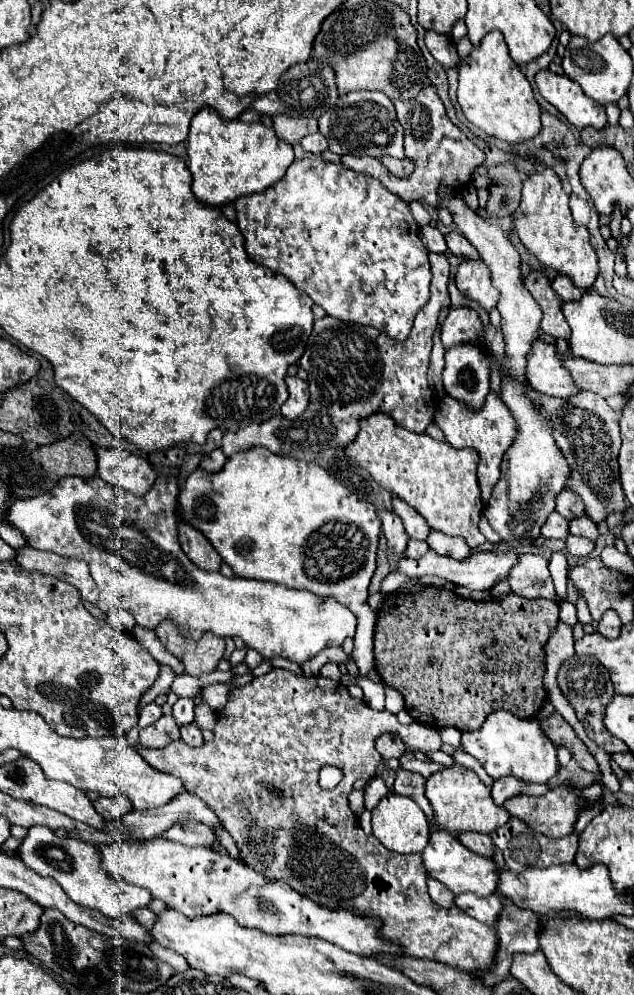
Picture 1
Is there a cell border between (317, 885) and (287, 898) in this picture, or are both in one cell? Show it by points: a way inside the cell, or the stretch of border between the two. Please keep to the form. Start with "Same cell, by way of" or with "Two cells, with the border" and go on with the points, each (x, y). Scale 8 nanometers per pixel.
Two cells, with the border (245, 864), (267, 879), (285, 881), (297, 893), (312, 899), (317, 905), (325, 907), (325, 909), (346, 909), (363, 916)

